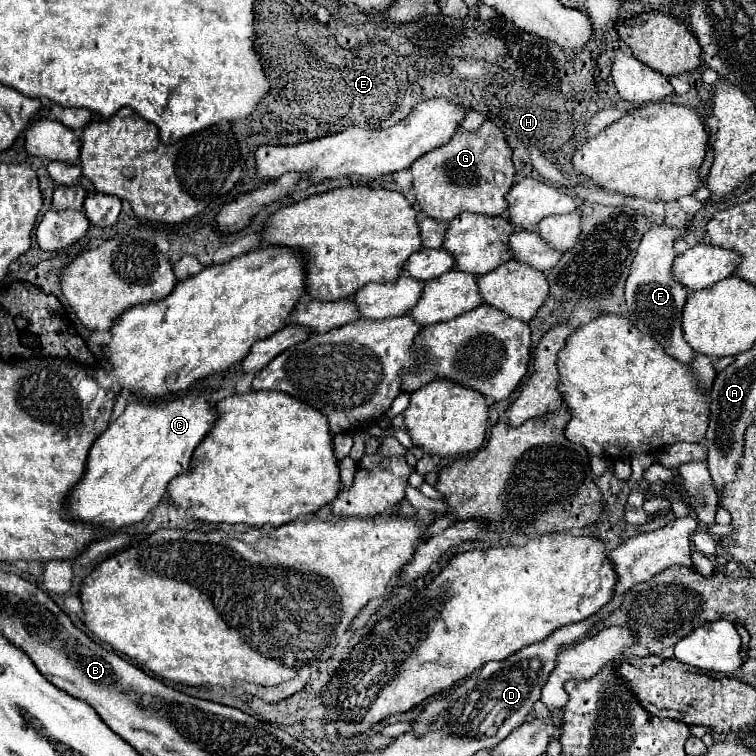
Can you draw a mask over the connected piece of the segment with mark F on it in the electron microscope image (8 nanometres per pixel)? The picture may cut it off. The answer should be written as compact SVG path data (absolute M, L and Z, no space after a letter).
M653 225L641 239L637 247L637 255L631 263L631 273L625 283L625 299L627 299L627 309L629 309L629 319L637 325L639 331L653 335L669 355L679 359L681 363L689 365L693 371L699 373L701 387L707 391L713 385L715 379L715 369L711 367L711 361L707 355L701 355L689 347L683 339L683 329L681 329L681 311L687 301L689 289L683 283L677 283L673 279L673 259L677 259L675 245L677 241L683 239L679 229L671 225Z

